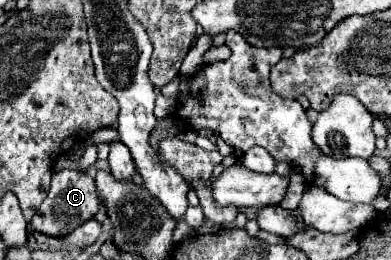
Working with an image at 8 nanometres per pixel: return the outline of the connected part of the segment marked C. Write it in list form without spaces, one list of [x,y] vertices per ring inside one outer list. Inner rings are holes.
[[[78,170],[54,172],[48,196],[38,206],[30,226],[32,230],[46,236],[56,236],[56,238],[68,236],[70,230],[76,230],[76,226],[80,226],[80,222],[88,222],[88,218],[94,218],[98,208],[100,208],[100,202],[96,194],[96,184],[86,172],[78,172]]]

